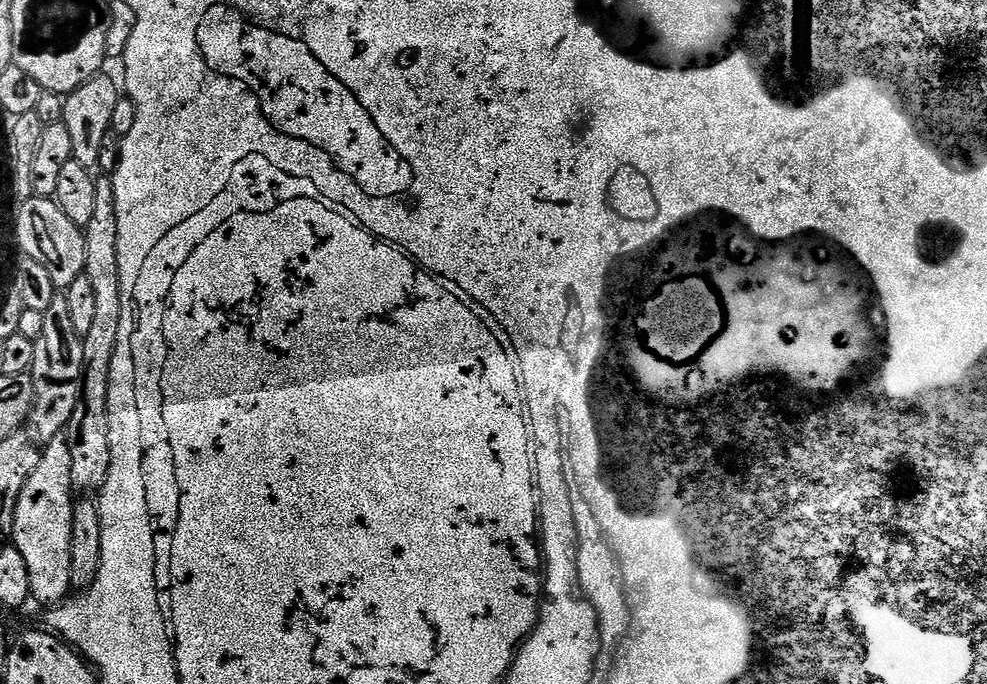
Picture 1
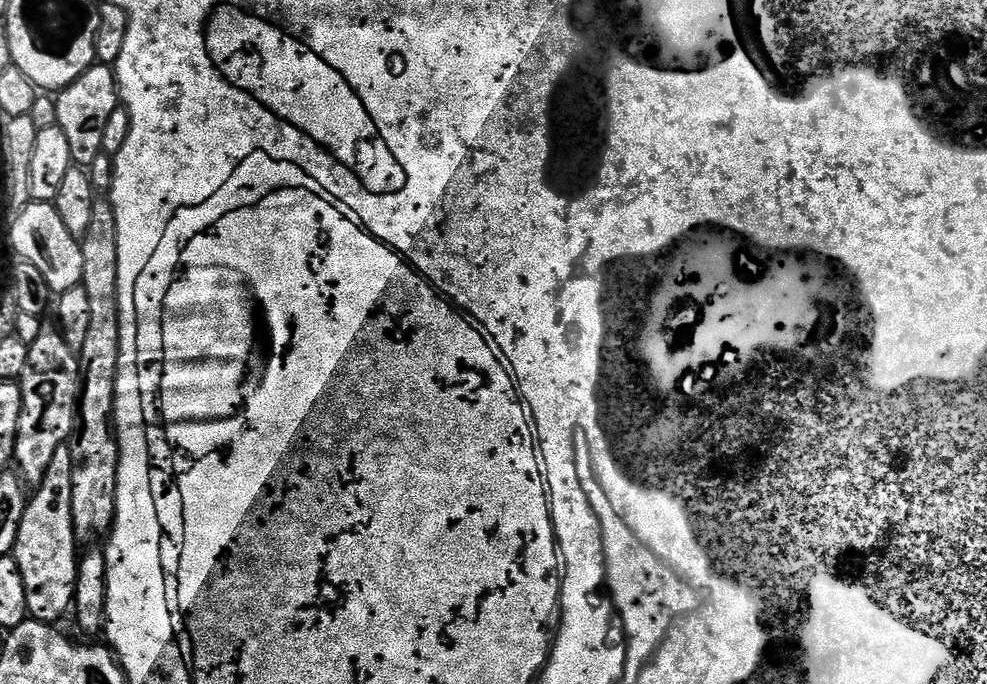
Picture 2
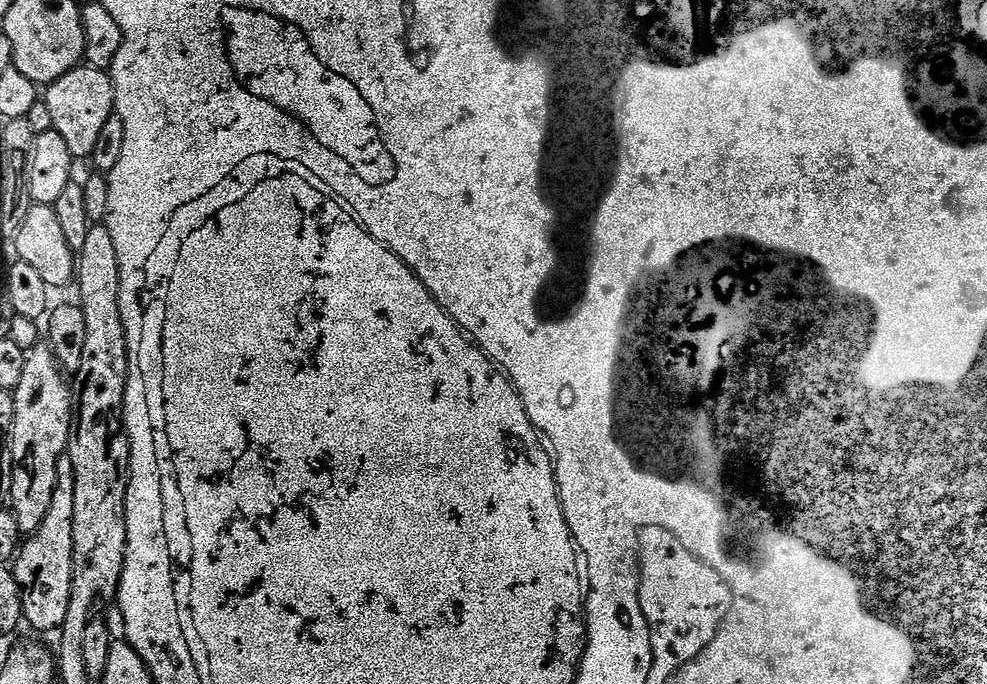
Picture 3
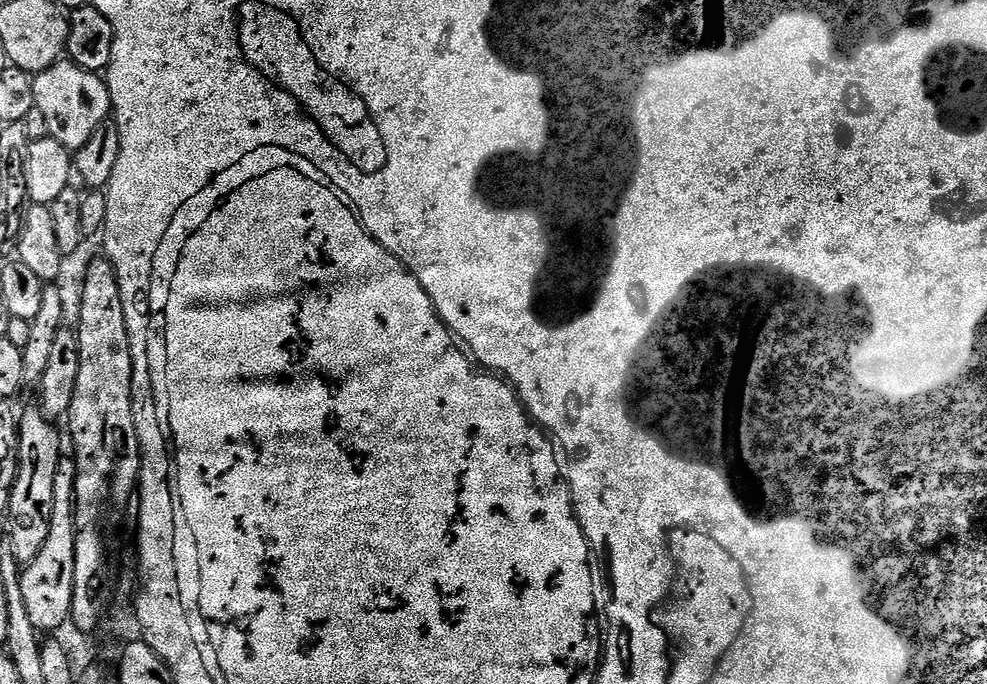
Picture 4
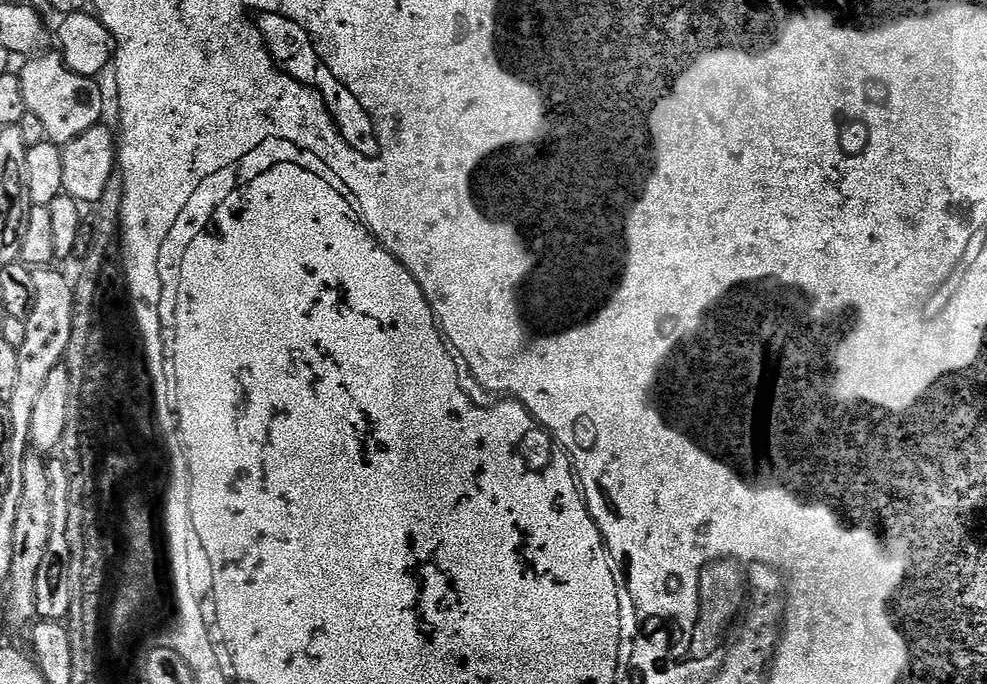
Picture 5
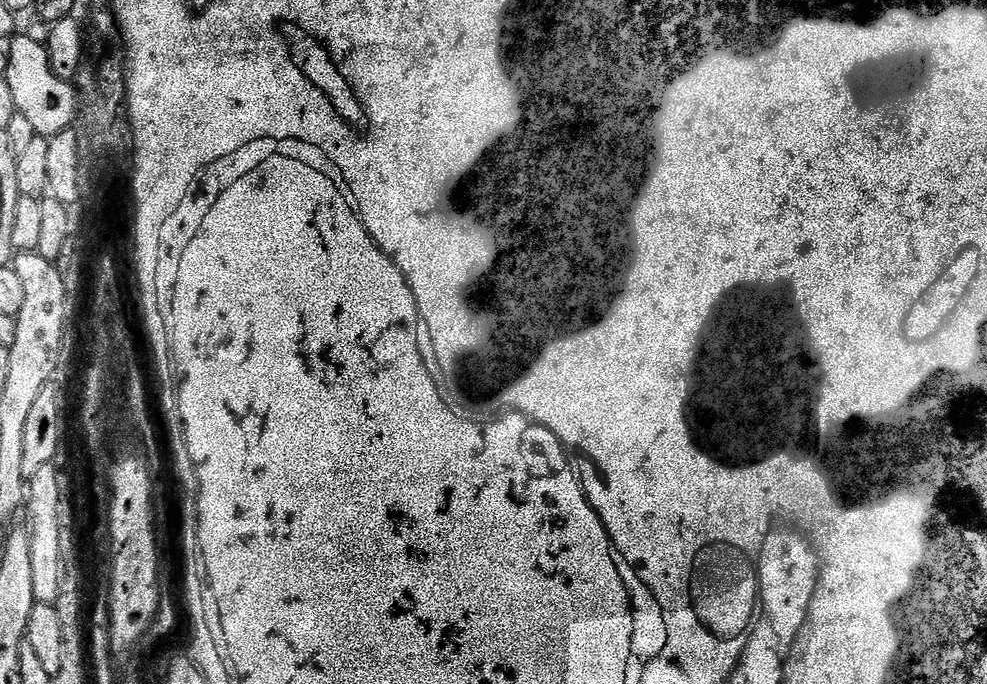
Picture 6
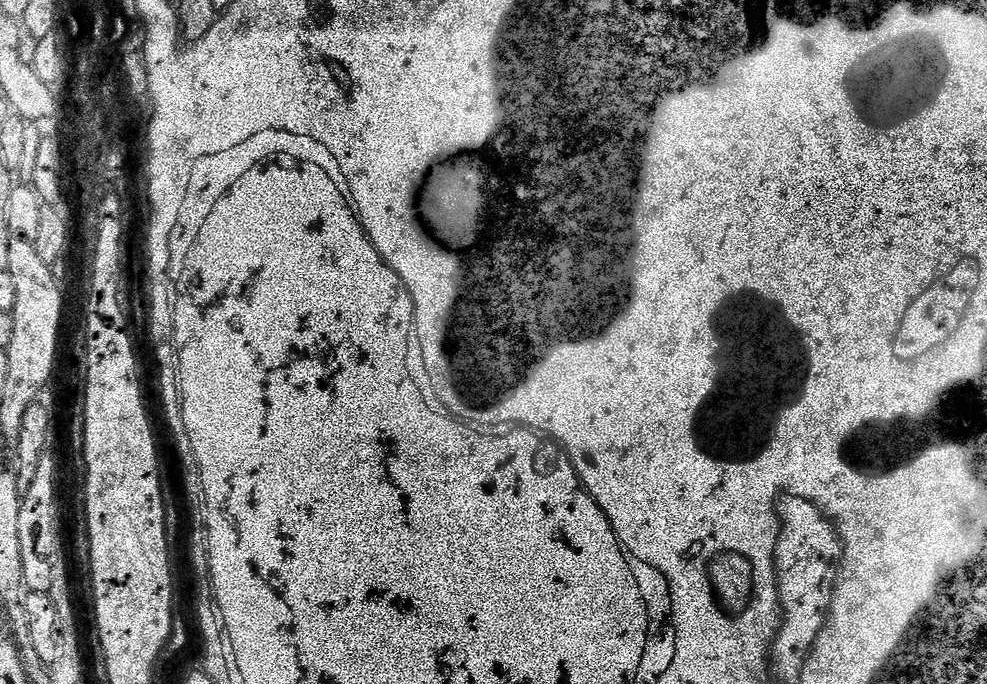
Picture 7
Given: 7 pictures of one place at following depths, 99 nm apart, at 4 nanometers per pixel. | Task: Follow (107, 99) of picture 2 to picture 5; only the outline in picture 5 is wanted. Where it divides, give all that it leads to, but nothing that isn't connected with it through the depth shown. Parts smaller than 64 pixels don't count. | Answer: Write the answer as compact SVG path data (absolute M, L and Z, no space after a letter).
M55 51L45 56L33 55L18 72L22 98L25 99L27 112L35 114L42 121L44 134L53 144L65 146L70 141L99 125L104 112L104 96L100 93L97 81L70 70L64 64L63 55Z

